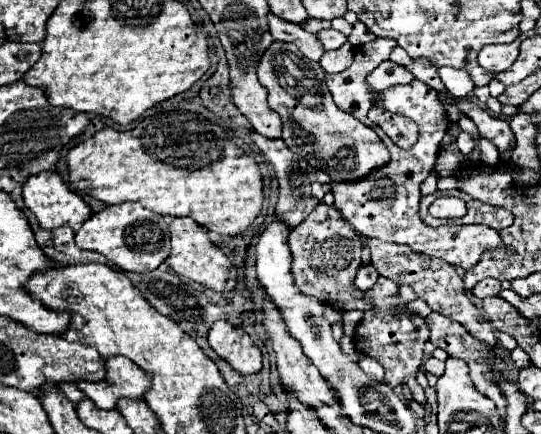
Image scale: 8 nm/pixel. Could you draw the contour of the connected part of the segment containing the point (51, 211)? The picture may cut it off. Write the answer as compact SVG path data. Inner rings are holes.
M47 170L37 176L31 176L23 186L23 200L39 220L39 226L43 230L55 230L61 226L71 226L73 230L77 230L91 216L91 208L85 204L85 200L79 194L71 192L55 170Z

